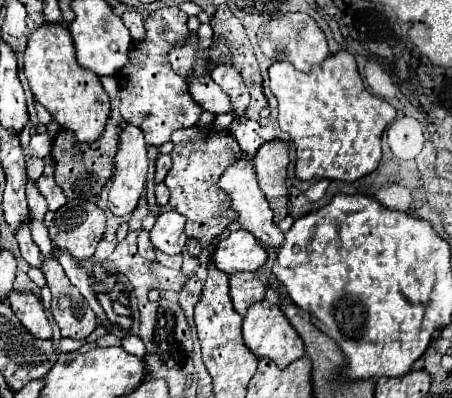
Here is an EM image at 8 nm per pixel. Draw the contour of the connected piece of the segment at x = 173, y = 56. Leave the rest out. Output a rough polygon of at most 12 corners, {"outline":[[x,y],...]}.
{"outline":[[198,35],[170,53],[174,71],[186,79],[192,75]]}

